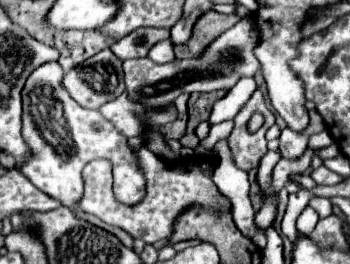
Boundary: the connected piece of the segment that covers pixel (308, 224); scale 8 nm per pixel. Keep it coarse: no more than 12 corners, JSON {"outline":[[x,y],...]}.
{"outline":[[307,206],[296,221],[299,233],[309,235],[319,215]]}

